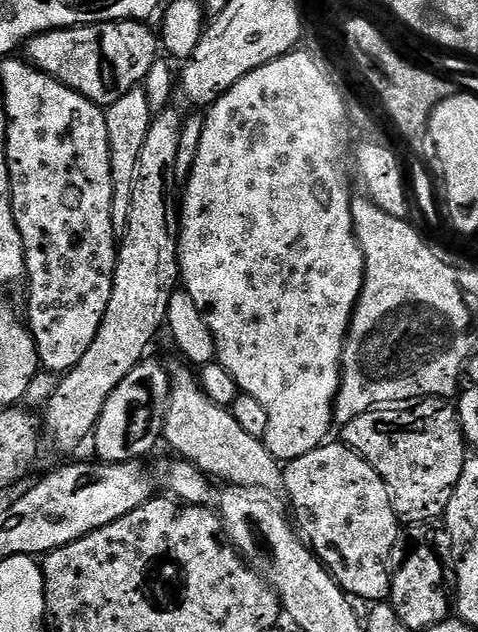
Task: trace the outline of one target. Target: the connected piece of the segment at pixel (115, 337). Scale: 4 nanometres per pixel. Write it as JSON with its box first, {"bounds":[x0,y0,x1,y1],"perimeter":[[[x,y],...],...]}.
{"bounds":[43,107,183,453],"perimeter":[[[176,107],[162,109],[154,116],[151,127],[147,131],[147,139],[143,142],[143,151],[139,154],[139,171],[133,180],[131,195],[131,211],[129,222],[119,241],[117,250],[117,266],[111,287],[111,299],[107,303],[107,311],[99,323],[99,331],[95,335],[91,347],[87,347],[87,355],[79,359],[79,363],[60,378],[57,390],[49,397],[49,406],[43,413],[43,425],[53,436],[53,441],[69,453],[81,444],[97,428],[97,420],[115,387],[131,375],[131,371],[141,361],[146,360],[149,344],[157,337],[157,331],[165,325],[165,316],[171,303],[171,295],[178,292],[181,264],[177,261],[179,244],[179,193],[173,188],[179,185],[177,180],[177,160],[179,159],[179,139],[183,113]]]}

